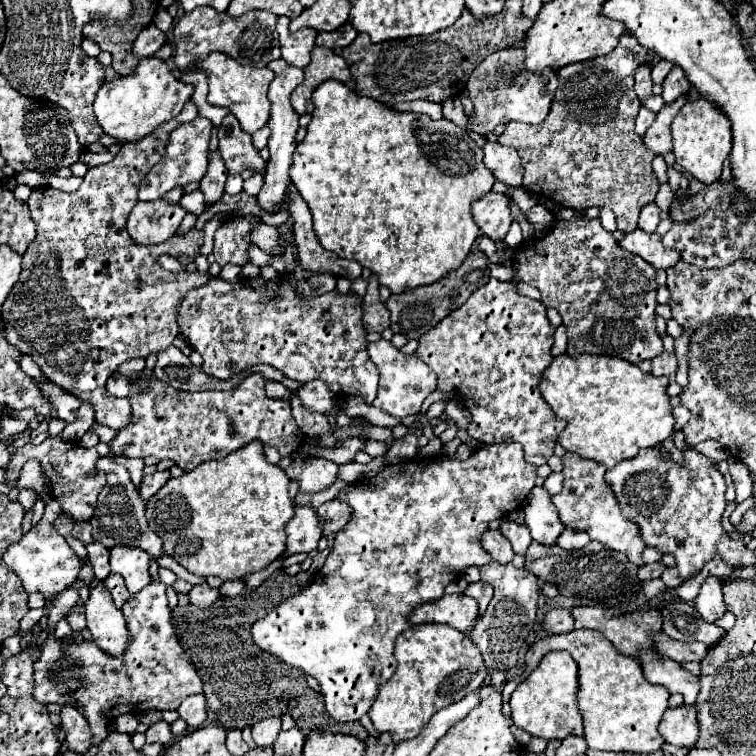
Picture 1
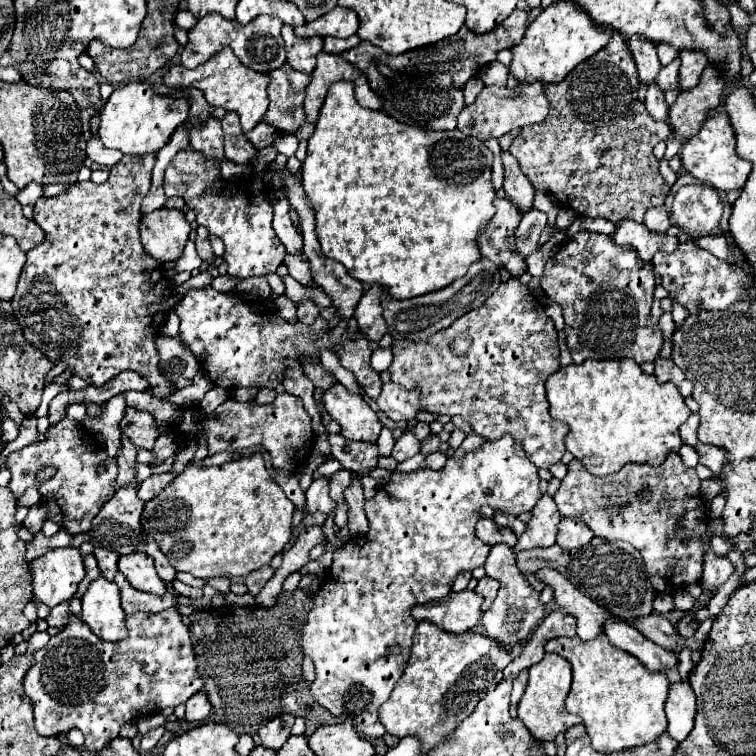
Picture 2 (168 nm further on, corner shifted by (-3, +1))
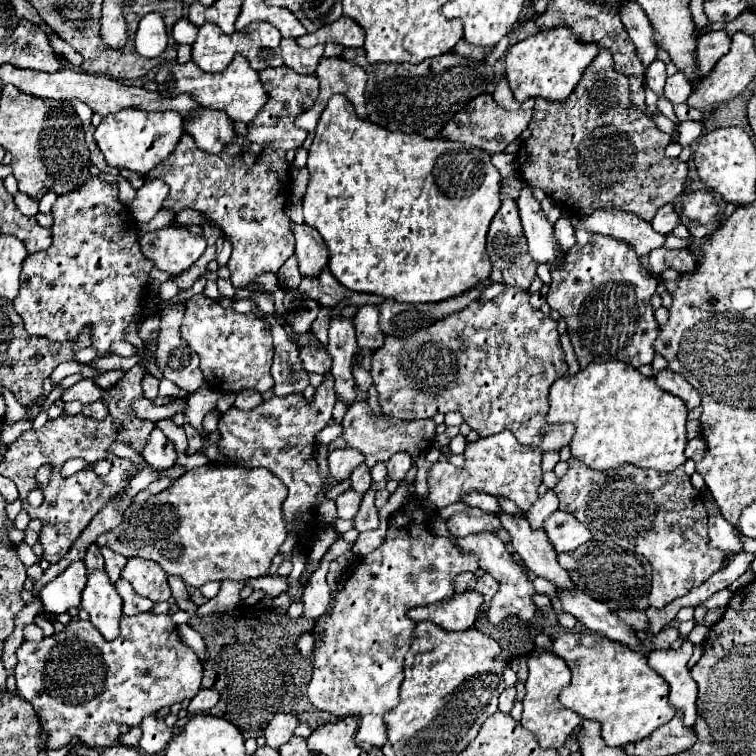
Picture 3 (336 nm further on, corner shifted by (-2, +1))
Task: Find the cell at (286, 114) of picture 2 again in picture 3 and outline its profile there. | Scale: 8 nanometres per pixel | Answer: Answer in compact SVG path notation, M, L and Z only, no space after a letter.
M288 66L264 68L264 70L260 70L260 80L262 80L262 84L264 84L264 90L268 92L268 102L266 102L264 108L258 112L258 116L248 124L248 136L244 136L244 138L238 136L238 138L236 138L232 144L228 144L220 154L208 154L208 152L204 152L204 150L200 150L200 148L196 146L196 142L194 142L194 138L192 138L190 134L184 134L184 136L180 138L180 142L176 144L174 152L172 152L162 164L158 164L158 168L154 168L154 172L150 172L150 176L144 176L146 180L150 180L150 178L162 178L162 180L170 186L170 194L168 194L168 198L164 200L164 208L170 208L172 212L180 212L180 210L184 210L184 208L200 210L208 220L212 220L216 226L220 226L220 230L230 238L230 242L232 242L232 256L230 256L230 260L228 260L228 268L230 268L230 274L232 274L230 280L232 280L232 284L234 284L236 288L248 286L250 280L254 280L254 278L256 278L258 274L262 274L262 272L278 272L280 266L294 254L294 236L292 236L292 232L290 232L290 218L288 218L286 212L284 212L286 202L288 202L288 198L290 198L290 184L292 184L292 182L290 182L290 174L288 174L288 162L286 162L284 156L286 156L288 150L300 146L300 144L306 140L308 132L302 130L302 128L298 128L298 126L294 124L294 118L296 118L300 112L308 110L308 108L314 104L316 96L318 96L318 78L316 78L316 76L302 76L302 74L294 72L294 70L290 70Z

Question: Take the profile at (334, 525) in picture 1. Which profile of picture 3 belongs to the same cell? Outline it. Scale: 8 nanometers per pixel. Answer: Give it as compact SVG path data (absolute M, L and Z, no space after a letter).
M360 464L358 468L354 468L352 476L350 476L350 488L354 488L354 492L364 494L370 488L370 468L366 464Z

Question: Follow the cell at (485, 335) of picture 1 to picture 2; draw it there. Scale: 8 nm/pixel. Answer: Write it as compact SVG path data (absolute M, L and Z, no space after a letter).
M517 278L503 282L483 306L467 312L447 330L441 330L423 342L393 340L391 350L391 382L401 384L405 390L419 390L421 410L449 416L461 414L485 440L495 440L503 434L511 434L517 442L523 444L527 456L537 468L549 468L565 454L563 440L569 432L569 426L549 416L549 402L545 398L545 380L561 368L557 330L529 288L523 286Z

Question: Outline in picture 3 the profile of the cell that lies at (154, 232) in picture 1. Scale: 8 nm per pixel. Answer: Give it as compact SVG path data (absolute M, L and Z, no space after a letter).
M166 226L154 232L140 234L140 246L154 266L168 274L188 270L206 250L204 236L192 234L186 226Z

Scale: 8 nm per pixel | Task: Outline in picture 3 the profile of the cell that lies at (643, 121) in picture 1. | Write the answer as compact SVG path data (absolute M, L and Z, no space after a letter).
M654 60L648 70L646 70L646 84L658 94L664 94L664 84L666 84L666 66L660 60Z

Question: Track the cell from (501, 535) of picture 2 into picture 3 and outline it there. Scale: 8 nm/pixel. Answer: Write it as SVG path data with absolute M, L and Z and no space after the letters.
M470 508L466 512L454 514L452 518L448 518L448 530L454 536L470 536L470 534L478 534L478 532L494 532L498 528L502 528L498 516L488 514L484 510L478 508Z

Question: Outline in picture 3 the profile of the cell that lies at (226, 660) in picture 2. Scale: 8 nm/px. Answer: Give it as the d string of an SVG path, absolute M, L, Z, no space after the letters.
M240 606L240 608L232 610L232 612L212 614L212 616L204 616L204 618L196 616L188 624L196 632L200 632L204 642L206 642L206 660L204 660L204 680L202 680L202 686L210 688L210 690L216 690L220 694L218 704L210 710L212 716L218 716L218 718L224 718L224 720L232 722L244 734L244 738L258 738L258 736L262 736L266 724L278 712L296 714L298 720L302 724L308 724L310 728L318 728L320 724L326 722L324 712L314 708L308 702L308 696L306 696L306 688L308 688L308 682L312 678L312 662L304 660L300 650L296 648L298 638L302 634L314 630L314 624L316 624L314 620L310 620L306 616L290 618L286 612L280 614L276 610L272 610L272 616L264 618L262 610Z

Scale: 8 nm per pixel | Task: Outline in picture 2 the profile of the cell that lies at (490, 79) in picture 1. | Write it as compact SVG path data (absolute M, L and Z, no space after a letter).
M519 84L517 90L509 88L497 88L497 86L485 86L475 102L457 116L457 128L471 138L477 140L489 140L489 138L501 138L509 134L515 128L525 128L531 124L539 124L549 112L547 98L543 96L543 84Z

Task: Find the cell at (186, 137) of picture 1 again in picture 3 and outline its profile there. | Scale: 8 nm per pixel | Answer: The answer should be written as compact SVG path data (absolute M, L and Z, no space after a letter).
M154 178L144 182L144 186L136 192L136 198L130 204L130 210L134 212L134 218L138 220L138 224L148 224L156 212L162 208L162 202L168 196L168 188L166 182Z

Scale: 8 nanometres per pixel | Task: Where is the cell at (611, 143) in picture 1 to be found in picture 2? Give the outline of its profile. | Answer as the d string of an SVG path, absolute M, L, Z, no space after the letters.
M613 32L605 48L567 74L567 80L547 84L545 94L549 100L549 116L539 124L523 128L509 150L533 188L545 190L561 208L571 208L583 218L607 218L611 222L623 218L643 222L649 208L663 206L671 188L659 174L659 160L653 156L653 146L667 140L667 122L659 122L649 116L645 104L637 96L637 90L637 68L619 32Z

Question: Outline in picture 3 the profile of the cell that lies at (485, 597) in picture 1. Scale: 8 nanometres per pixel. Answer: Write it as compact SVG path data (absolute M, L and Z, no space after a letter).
M484 574L482 578L478 578L476 580L476 586L474 586L474 590L476 592L480 592L482 596L484 596L484 608L488 608L488 604L490 604L490 600L492 600L492 596L498 592L498 582L490 576L490 574Z

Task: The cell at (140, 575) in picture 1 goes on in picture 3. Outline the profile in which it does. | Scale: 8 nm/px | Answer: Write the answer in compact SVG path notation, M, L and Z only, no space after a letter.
M128 558L122 578L132 584L136 594L150 598L152 602L166 602L170 598L170 588L166 582L166 572L146 558Z

